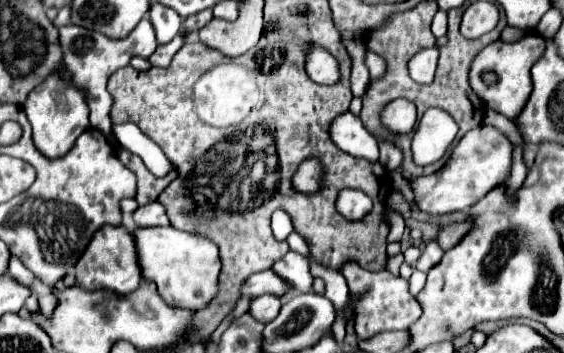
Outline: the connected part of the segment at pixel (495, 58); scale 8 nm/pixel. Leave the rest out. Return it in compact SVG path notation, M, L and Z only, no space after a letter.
M525 36L517 42L493 42L485 46L473 60L469 72L469 84L473 92L487 104L487 108L507 116L511 122L519 122L519 114L527 104L531 94L531 66L543 56L545 38L543 36Z

